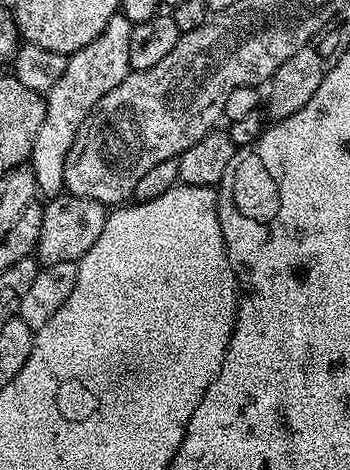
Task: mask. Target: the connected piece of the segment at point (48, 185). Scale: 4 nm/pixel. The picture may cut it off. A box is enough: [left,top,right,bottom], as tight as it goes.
[30,16,134,198]

